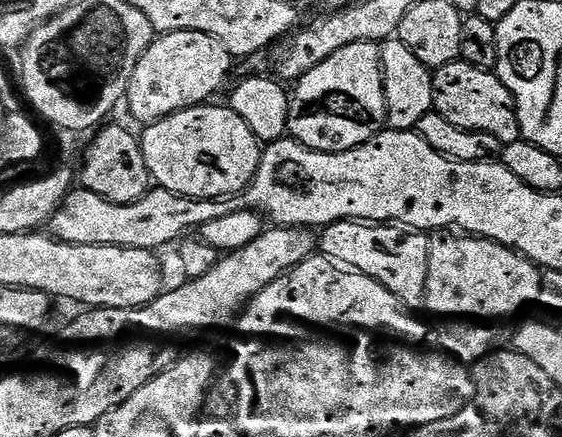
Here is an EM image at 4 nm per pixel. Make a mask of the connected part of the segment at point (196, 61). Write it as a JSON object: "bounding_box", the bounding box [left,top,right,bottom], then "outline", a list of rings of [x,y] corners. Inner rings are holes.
{"bounding_box":[125,31,232,125],"outline":[[[167,31],[159,34],[132,73],[125,106],[130,106],[131,113],[142,125],[149,125],[177,111],[209,104],[230,75],[230,59],[232,53],[224,41],[208,33]]]}

